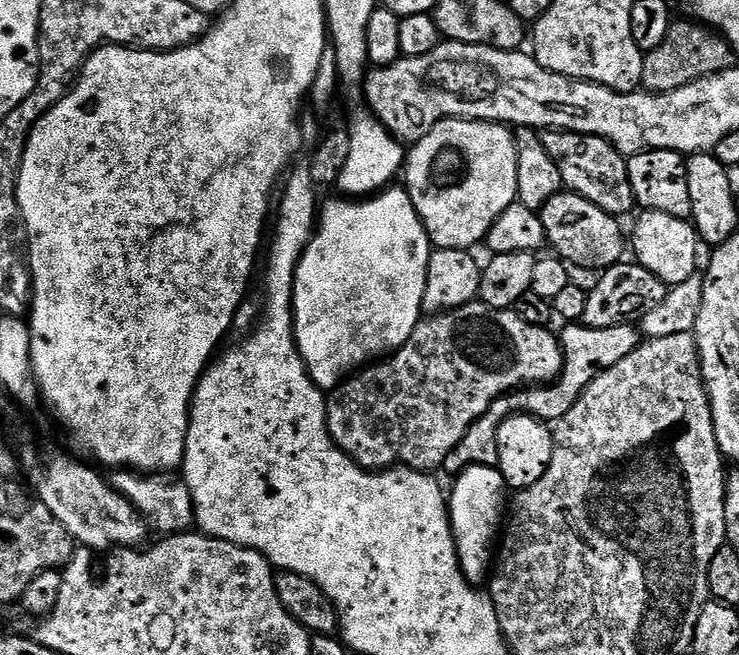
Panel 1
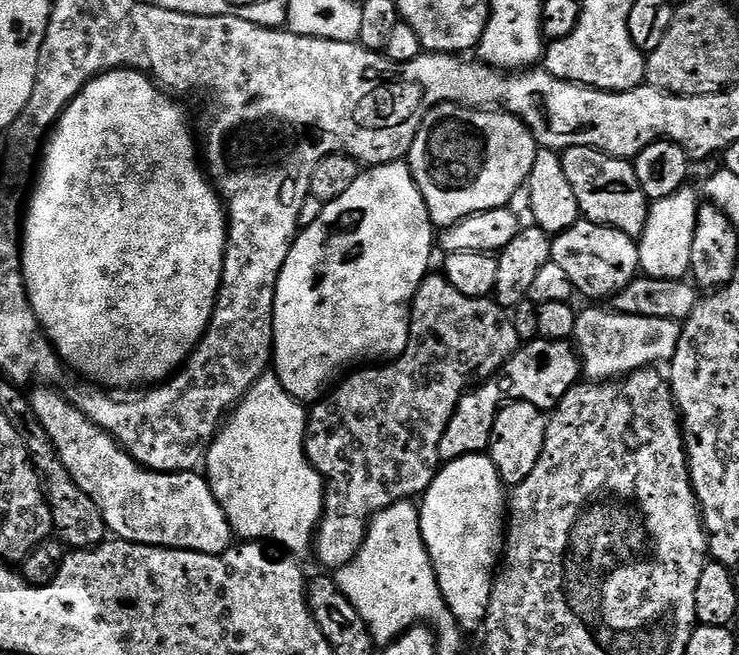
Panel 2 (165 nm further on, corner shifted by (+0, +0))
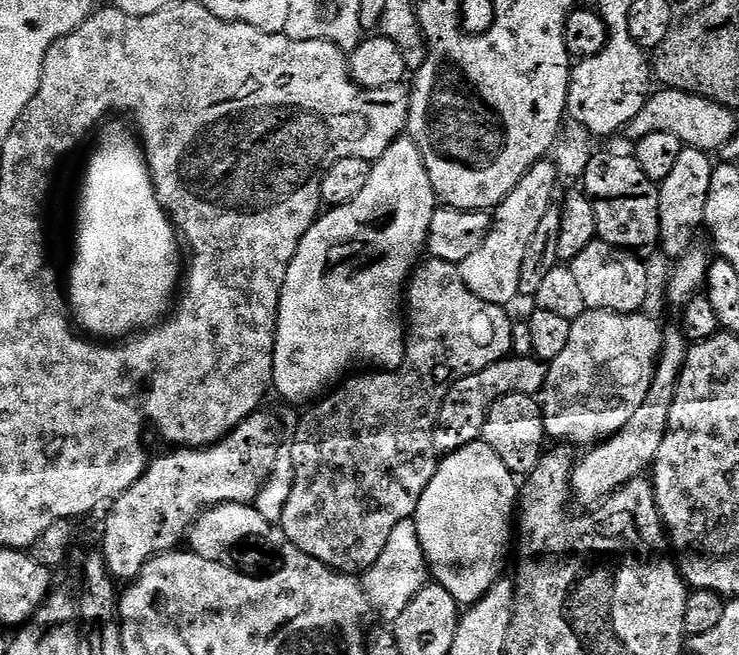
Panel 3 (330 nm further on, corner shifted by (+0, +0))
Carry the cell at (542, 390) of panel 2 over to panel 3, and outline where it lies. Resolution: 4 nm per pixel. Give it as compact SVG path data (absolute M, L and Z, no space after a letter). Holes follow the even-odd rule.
M509 355L503 360L486 366L486 370L478 370L478 374L470 374L466 378L457 380L449 388L436 419L434 450L441 457L445 457L477 443L484 435L486 414L498 398L515 392L523 396L539 397L547 377L548 364L545 361L537 360L532 356Z

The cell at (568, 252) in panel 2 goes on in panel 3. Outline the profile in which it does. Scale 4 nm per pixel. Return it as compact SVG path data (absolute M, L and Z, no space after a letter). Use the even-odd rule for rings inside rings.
M599 238L592 240L590 246L570 262L585 309L639 313L648 300L648 268L640 259L627 248L615 248Z

